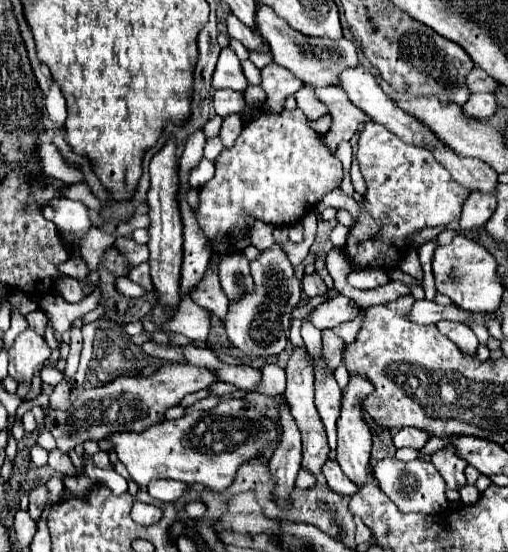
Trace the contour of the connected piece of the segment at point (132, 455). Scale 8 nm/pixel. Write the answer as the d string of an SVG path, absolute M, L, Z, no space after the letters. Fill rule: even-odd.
M231 399L211 411L193 411L191 415L157 423L143 433L115 431L97 445L101 451L115 451L137 485L145 487L151 479L177 479L223 491L233 483L239 465L259 451L267 451L273 441L277 441L275 423L261 417L251 403Z

